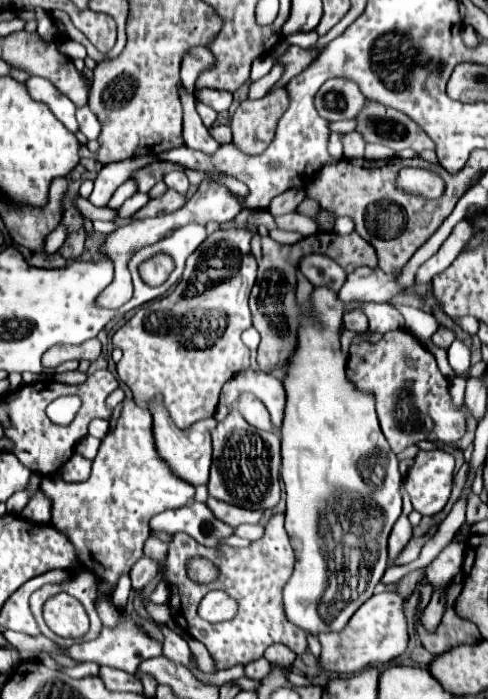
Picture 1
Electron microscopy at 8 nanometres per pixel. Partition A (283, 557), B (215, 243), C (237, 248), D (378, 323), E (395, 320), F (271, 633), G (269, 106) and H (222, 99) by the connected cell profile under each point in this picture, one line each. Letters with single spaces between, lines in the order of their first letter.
A F
B C
D E
G
H

